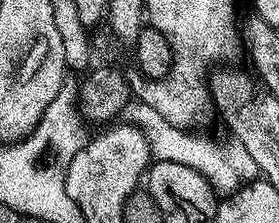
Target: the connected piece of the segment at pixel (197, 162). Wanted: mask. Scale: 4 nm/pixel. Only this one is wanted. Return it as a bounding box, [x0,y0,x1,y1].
[123,101,258,196]

